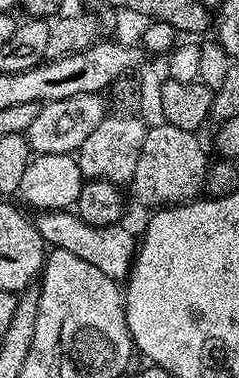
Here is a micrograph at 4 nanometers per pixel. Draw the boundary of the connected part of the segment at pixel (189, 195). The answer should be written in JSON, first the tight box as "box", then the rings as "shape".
{"box":[129,121,210,211],"shape":[[[163,121],[157,124],[147,130],[136,172],[129,183],[129,188],[134,189],[135,199],[147,205],[150,211],[165,209],[167,205],[185,205],[195,200],[205,187],[205,175],[210,162],[197,134]]]}

